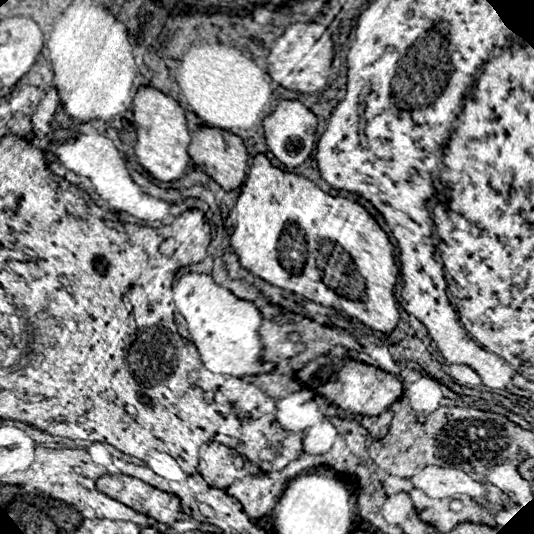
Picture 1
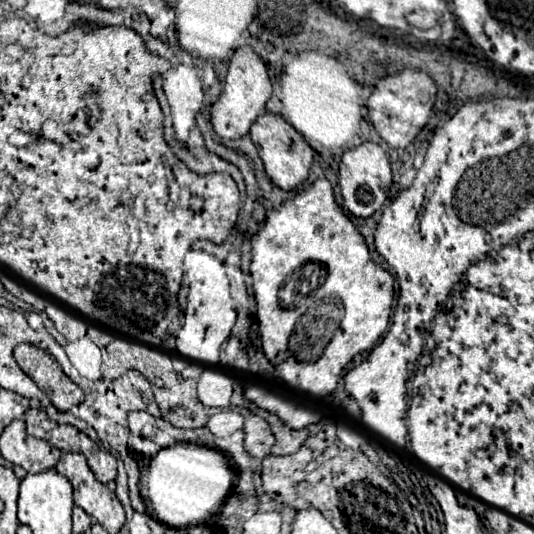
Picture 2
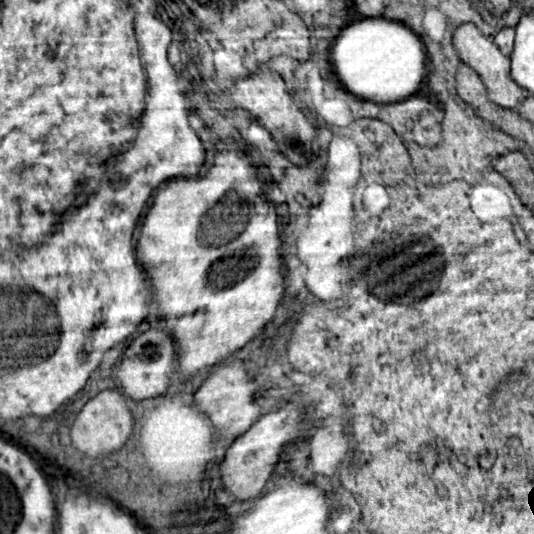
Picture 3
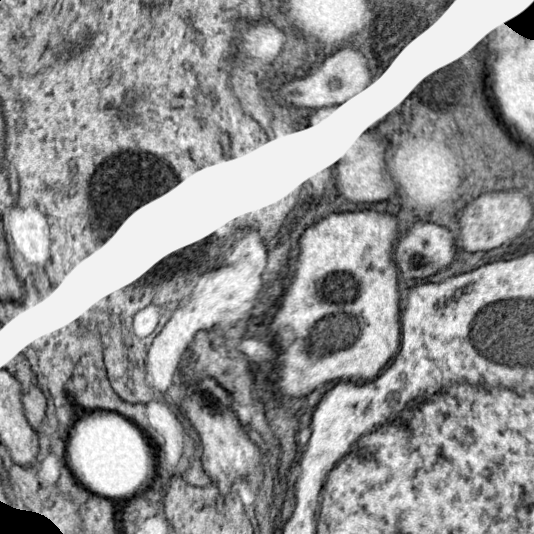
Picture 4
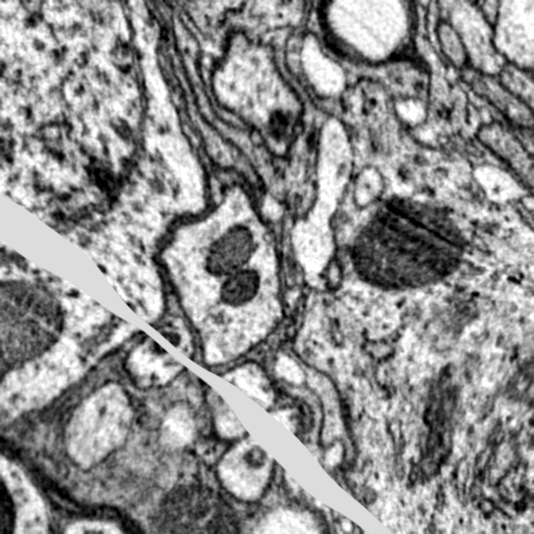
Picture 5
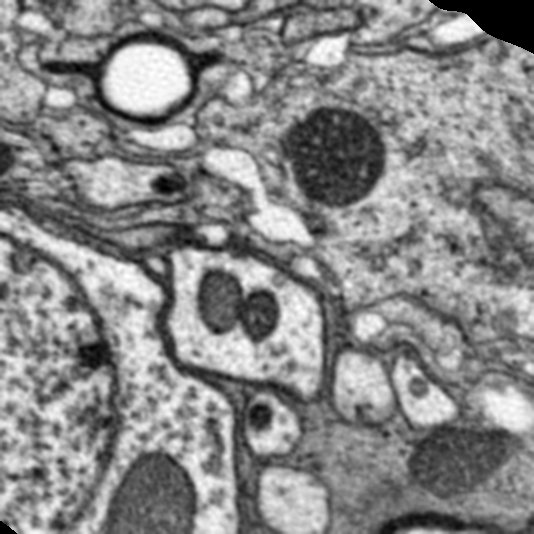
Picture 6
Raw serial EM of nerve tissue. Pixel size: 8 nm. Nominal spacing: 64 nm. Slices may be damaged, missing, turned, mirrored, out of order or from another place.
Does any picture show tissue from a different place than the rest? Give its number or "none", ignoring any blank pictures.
none

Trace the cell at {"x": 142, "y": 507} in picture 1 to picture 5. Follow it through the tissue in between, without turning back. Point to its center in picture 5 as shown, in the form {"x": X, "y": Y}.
{"x": 533, "y": 175}

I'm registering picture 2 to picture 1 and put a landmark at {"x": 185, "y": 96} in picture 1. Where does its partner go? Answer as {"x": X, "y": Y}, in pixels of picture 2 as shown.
{"x": 279, "y": 85}

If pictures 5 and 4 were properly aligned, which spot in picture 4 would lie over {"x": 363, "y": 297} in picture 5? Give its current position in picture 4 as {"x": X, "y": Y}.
{"x": 191, "y": 165}

